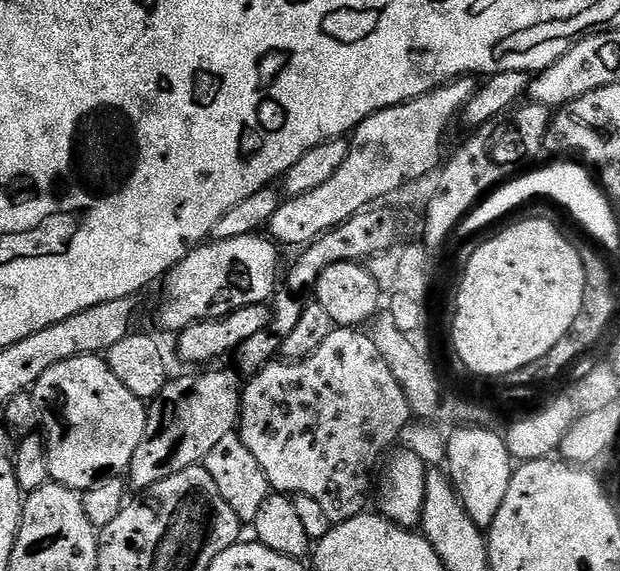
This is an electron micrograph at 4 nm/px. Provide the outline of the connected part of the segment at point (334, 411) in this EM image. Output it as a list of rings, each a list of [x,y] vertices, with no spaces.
[[[335,328],[328,336],[328,340],[324,340],[324,344],[320,344],[320,348],[316,348],[316,352],[312,352],[312,356],[299,362],[272,361],[247,382],[250,383],[247,386],[245,383],[240,394],[240,433],[248,452],[252,452],[252,456],[256,456],[260,468],[264,468],[264,476],[268,476],[271,491],[287,496],[295,494],[312,496],[312,500],[316,500],[316,504],[320,504],[320,508],[324,508],[331,524],[347,522],[363,513],[367,509],[366,497],[369,494],[371,497],[372,483],[376,478],[374,465],[378,461],[380,461],[379,463],[383,461],[382,453],[390,445],[395,445],[399,441],[402,430],[412,422],[410,405],[406,399],[404,388],[400,388],[396,376],[392,376],[392,368],[388,368],[388,360],[384,360],[384,356],[380,356],[380,351],[376,349],[376,344],[372,344],[369,333],[358,328]]]

